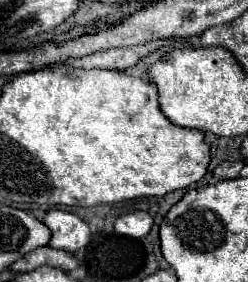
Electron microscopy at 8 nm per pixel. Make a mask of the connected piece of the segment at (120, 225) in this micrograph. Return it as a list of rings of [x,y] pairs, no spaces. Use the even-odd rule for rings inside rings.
[[[133,211],[115,219],[115,233],[131,239],[143,239],[149,235],[153,225],[153,217],[145,211]]]

